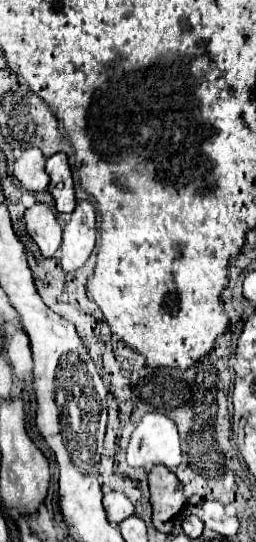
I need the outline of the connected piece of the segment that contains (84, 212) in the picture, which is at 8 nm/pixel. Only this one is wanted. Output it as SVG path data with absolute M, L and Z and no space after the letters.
M81 201L63 227L59 261L65 271L75 271L87 261L95 247L95 235L95 207L91 201Z

